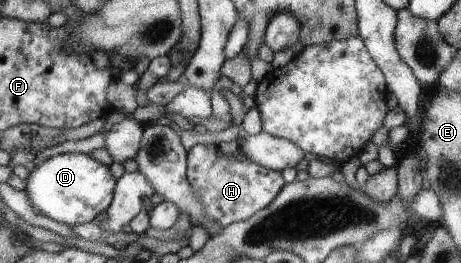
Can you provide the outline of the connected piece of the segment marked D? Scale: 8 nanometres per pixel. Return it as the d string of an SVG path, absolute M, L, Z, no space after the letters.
M79 153L60 154L48 158L46 162L30 168L29 176L25 181L25 192L34 209L37 209L43 216L58 222L62 227L67 225L70 228L92 223L99 214L106 212L112 206L113 192L116 190L117 183L108 170L108 166L96 162L92 156Z

